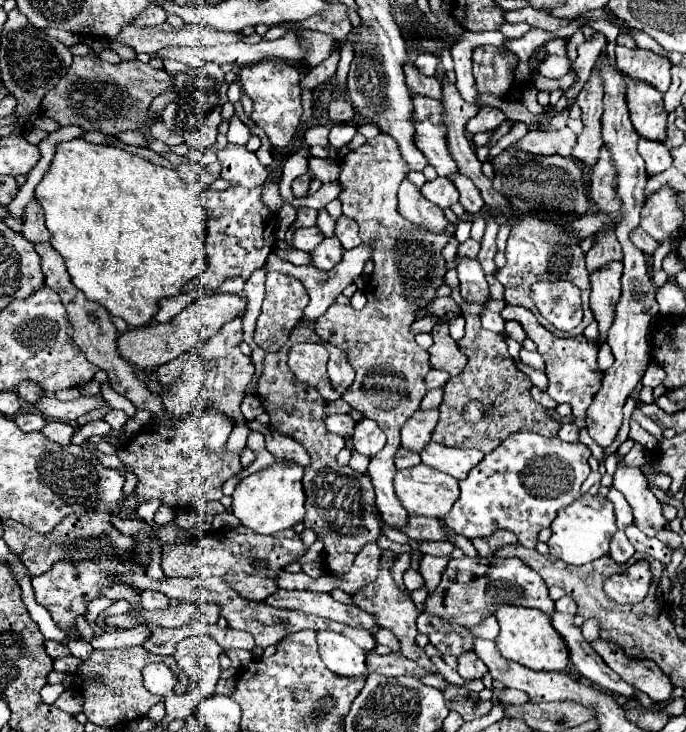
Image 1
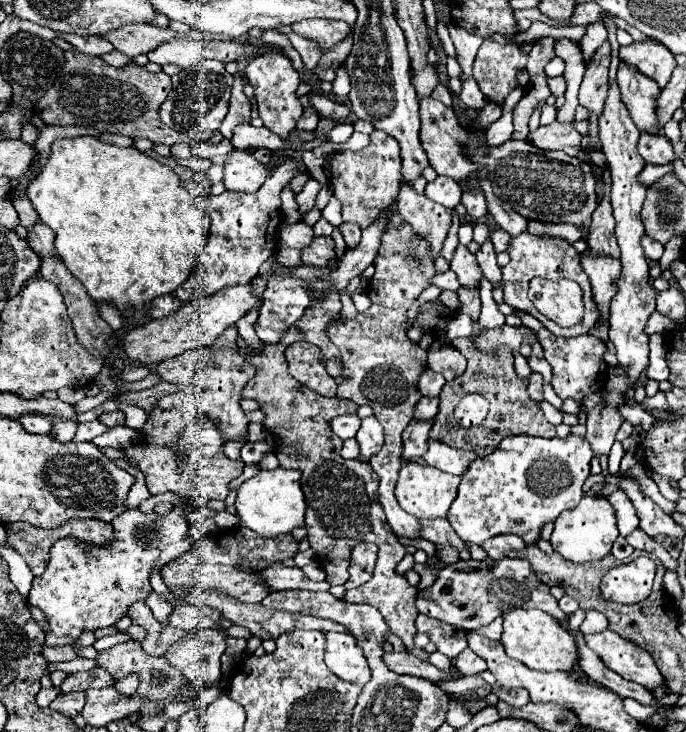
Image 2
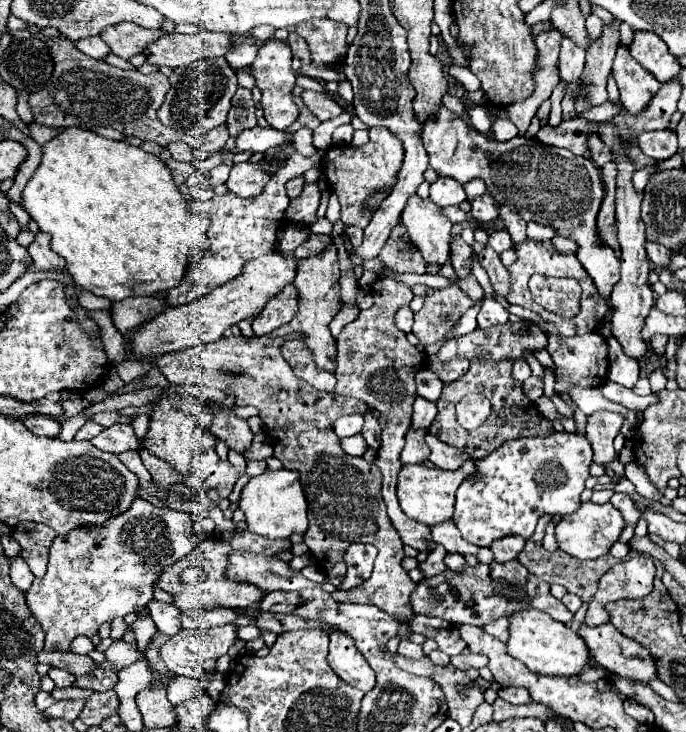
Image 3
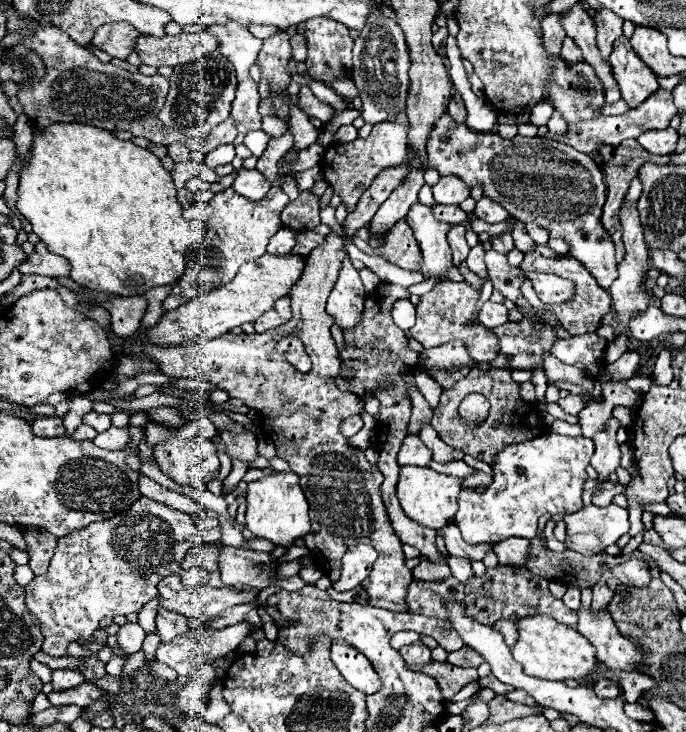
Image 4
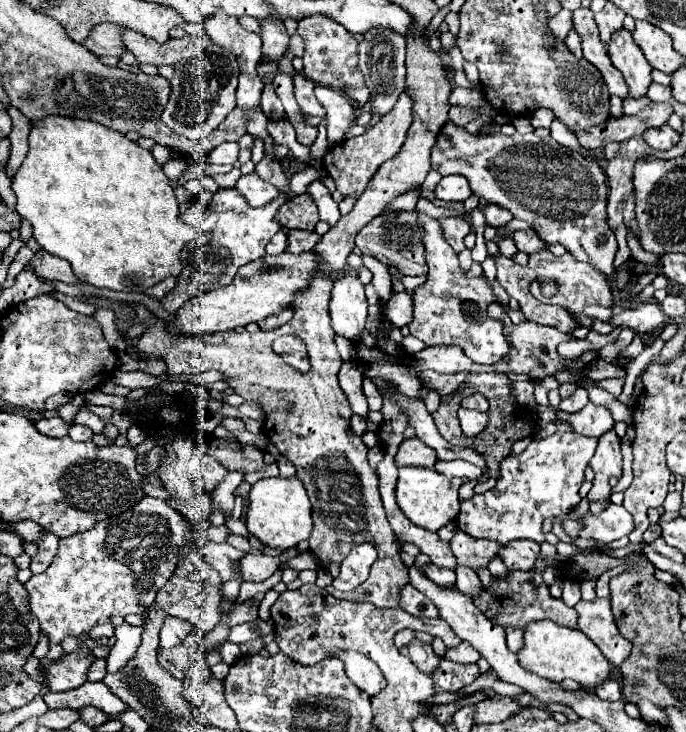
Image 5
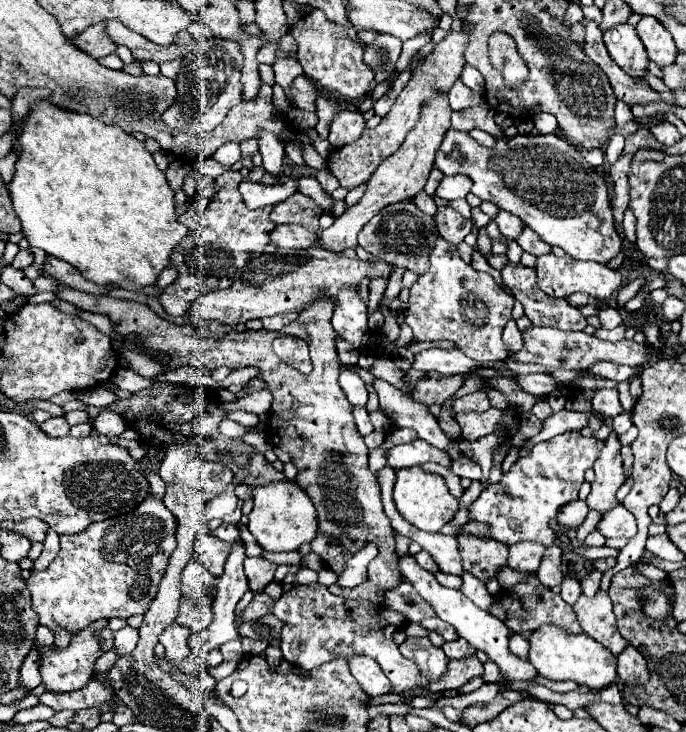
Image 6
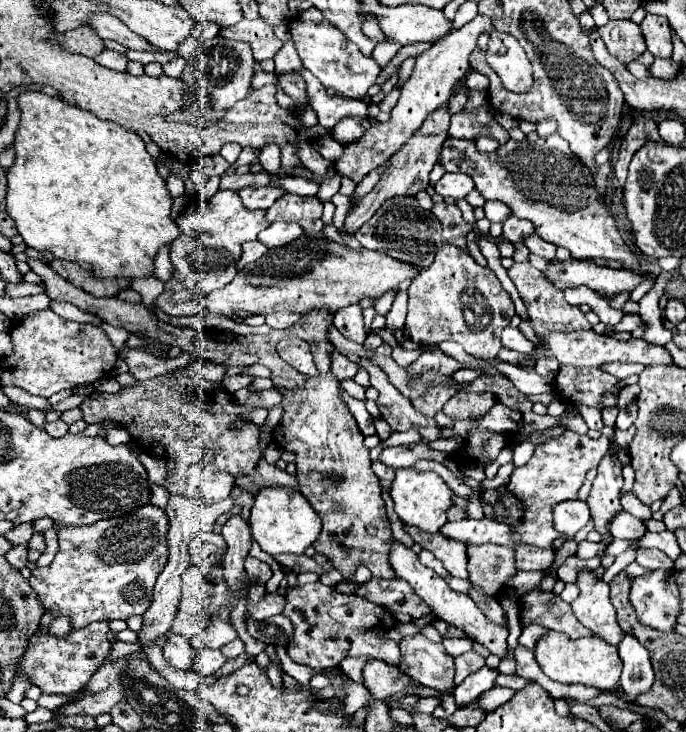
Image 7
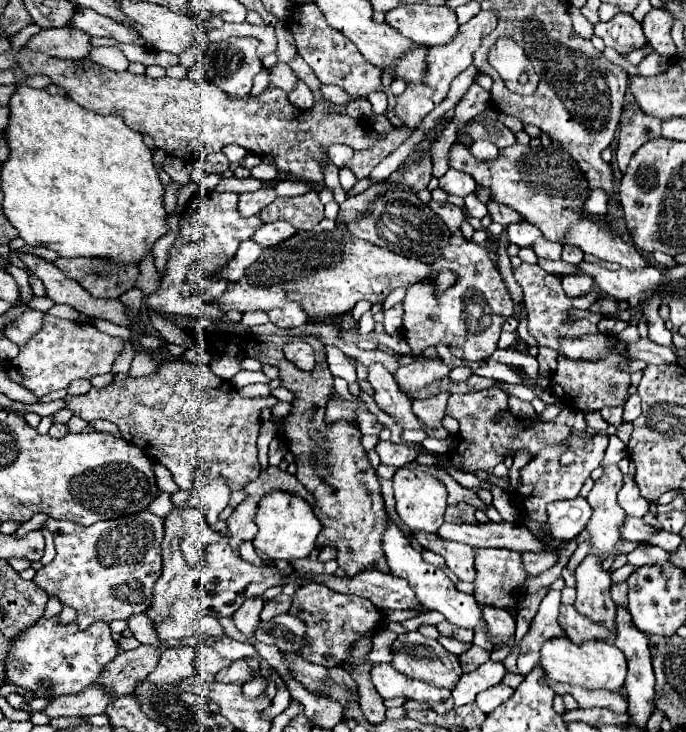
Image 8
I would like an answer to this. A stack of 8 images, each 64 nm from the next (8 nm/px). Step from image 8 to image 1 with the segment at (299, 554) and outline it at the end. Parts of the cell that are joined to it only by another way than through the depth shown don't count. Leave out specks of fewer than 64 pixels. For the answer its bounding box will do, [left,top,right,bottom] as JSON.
[232,462,304,534]

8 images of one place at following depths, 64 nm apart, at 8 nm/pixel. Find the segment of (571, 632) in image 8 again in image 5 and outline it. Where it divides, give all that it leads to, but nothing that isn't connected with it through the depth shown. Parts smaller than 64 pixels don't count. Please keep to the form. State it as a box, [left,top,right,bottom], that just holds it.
[474,572,576,630]

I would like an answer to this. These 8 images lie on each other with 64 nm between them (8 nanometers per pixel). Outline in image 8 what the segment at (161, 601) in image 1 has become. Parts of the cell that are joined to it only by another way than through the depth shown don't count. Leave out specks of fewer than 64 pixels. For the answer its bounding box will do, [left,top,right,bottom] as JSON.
[146,646,194,686]

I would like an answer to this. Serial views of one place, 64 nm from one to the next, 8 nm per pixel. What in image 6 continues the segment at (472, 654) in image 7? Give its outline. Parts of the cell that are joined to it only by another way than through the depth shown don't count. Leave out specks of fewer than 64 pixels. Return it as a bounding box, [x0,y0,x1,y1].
[436,656,484,690]

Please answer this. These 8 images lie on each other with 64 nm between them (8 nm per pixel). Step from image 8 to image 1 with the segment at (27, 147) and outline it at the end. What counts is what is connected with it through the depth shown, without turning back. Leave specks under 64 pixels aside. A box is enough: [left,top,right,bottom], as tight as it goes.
[34,138,208,326]

